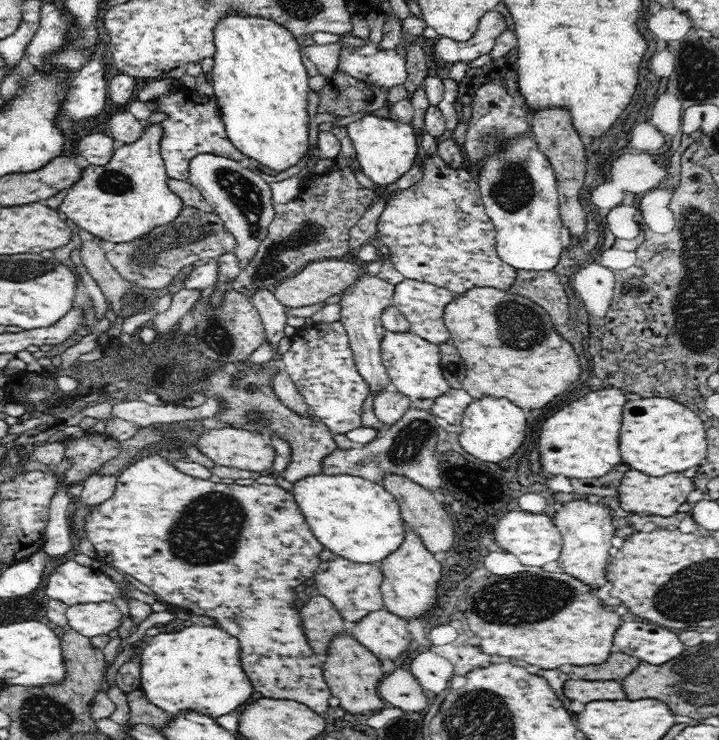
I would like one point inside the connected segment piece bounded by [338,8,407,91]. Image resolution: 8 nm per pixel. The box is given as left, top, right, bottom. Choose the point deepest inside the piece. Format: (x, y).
(385, 68)

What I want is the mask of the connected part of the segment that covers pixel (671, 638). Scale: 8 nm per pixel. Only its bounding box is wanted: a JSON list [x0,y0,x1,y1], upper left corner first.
[614,622,684,664]

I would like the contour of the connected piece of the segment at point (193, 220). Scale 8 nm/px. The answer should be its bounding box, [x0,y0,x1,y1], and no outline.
[106,206,236,289]

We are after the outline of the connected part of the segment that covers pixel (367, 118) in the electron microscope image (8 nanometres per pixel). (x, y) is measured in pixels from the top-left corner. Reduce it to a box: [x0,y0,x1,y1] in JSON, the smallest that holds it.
[347,115,420,186]

